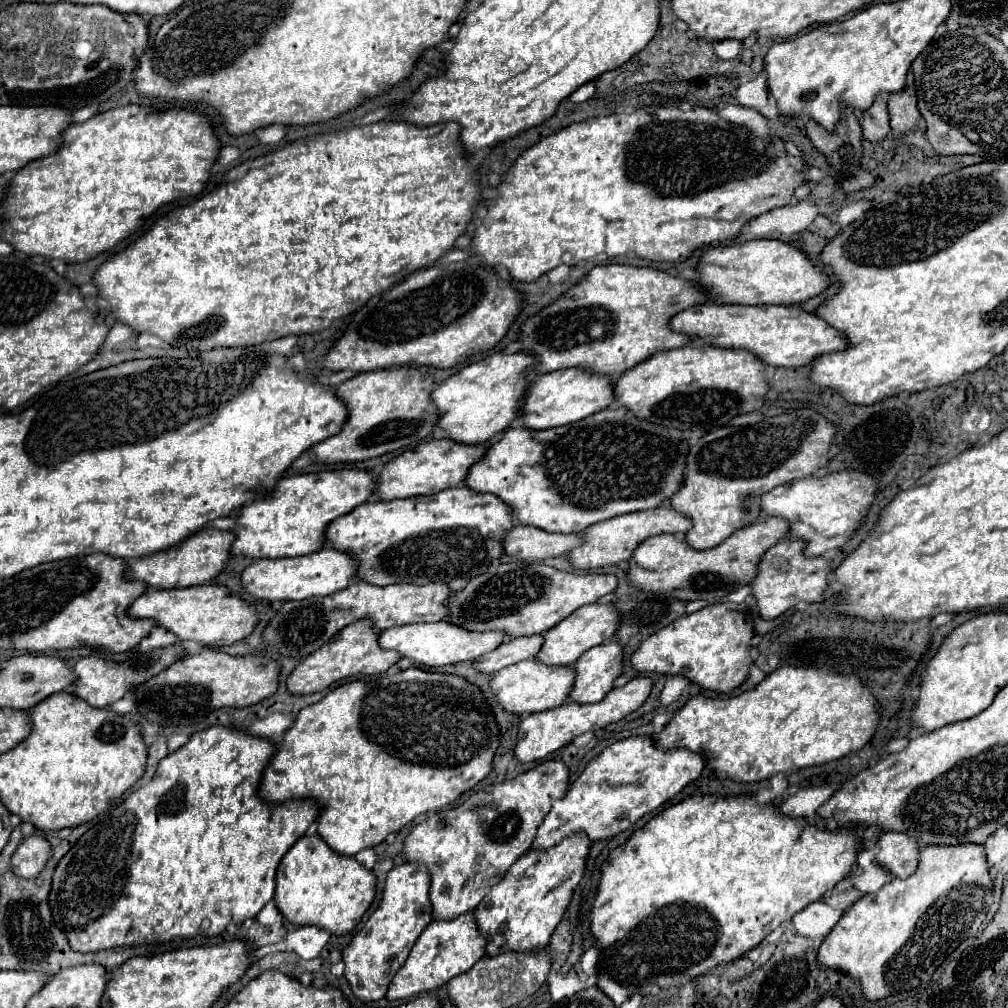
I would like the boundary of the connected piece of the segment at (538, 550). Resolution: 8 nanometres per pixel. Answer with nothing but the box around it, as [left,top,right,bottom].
[504,525,582,561]

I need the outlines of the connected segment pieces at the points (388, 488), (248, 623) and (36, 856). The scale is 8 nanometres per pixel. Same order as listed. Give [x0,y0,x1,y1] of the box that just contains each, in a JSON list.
[[376,439,488,499],[128,585,258,647],[12,835,52,879]]

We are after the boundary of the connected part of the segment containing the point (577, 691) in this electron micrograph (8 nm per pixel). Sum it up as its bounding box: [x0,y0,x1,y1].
[570,641,624,703]

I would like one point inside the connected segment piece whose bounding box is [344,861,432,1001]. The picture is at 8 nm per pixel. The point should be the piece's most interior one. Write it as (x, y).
(379, 949)

